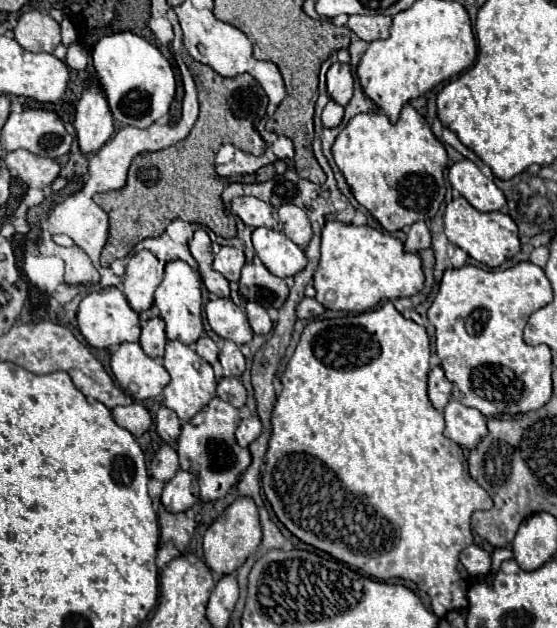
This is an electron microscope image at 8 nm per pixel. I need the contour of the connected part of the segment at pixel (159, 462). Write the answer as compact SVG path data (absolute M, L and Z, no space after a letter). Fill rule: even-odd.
M164 444L164 446L156 452L156 456L152 458L152 462L150 462L150 472L152 472L152 476L154 476L156 480L168 482L168 480L176 474L178 466L180 466L180 462L178 462L178 452L176 452L172 446Z

